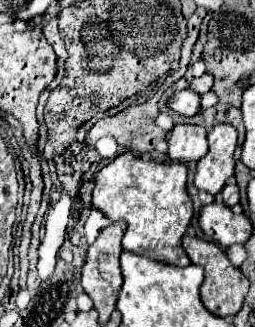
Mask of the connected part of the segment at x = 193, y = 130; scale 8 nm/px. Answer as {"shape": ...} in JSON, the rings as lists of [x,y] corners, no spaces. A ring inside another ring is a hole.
{"shape":[[[174,125],[174,129],[166,137],[168,151],[166,155],[172,161],[198,161],[208,153],[206,129],[200,125]]]}

